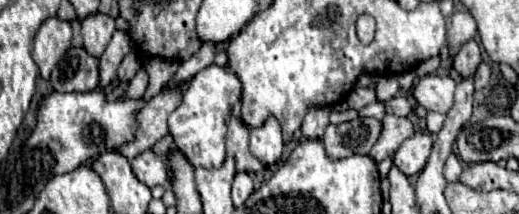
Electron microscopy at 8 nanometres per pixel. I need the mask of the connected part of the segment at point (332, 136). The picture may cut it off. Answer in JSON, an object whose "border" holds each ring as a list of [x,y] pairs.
{"border":[[[356,118],[338,126],[328,126],[324,132],[324,148],[332,158],[348,158],[350,154],[368,154],[382,132],[382,122],[376,118]]]}

